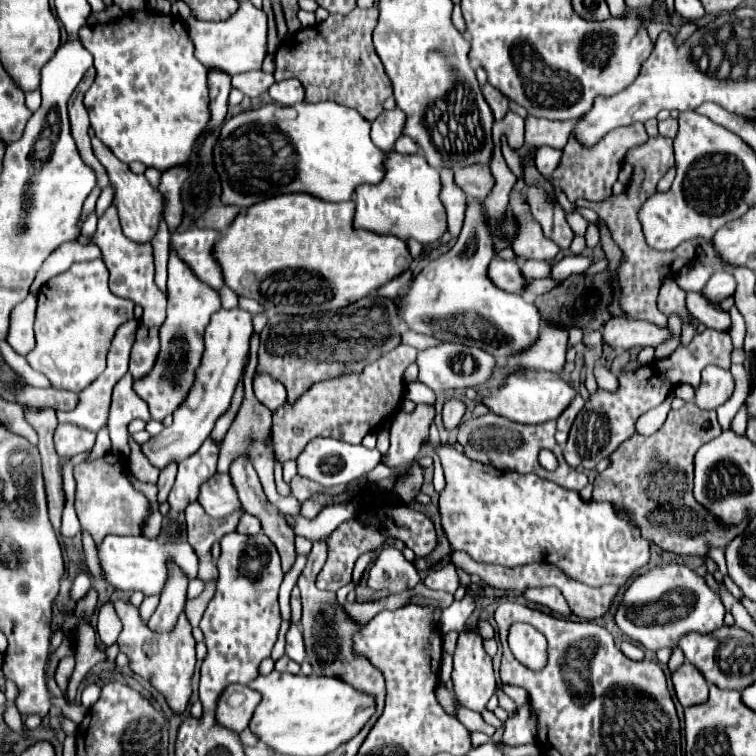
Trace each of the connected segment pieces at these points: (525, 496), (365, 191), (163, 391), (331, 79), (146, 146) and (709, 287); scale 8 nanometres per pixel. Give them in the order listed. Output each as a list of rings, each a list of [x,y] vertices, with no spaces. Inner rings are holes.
[[[440,445],[438,457],[444,469],[446,487],[440,491],[438,509],[442,529],[454,551],[466,551],[478,563],[492,563],[504,567],[518,567],[526,563],[550,563],[570,575],[570,579],[600,587],[606,583],[622,587],[630,575],[642,569],[650,559],[650,545],[640,539],[638,529],[614,513],[610,503],[582,501],[578,491],[568,491],[534,473],[522,475],[516,471],[498,471],[490,465],[476,463],[456,451],[452,445]]]
[[[392,151],[392,157],[384,161],[384,179],[376,185],[360,185],[354,191],[354,227],[364,227],[374,233],[382,235],[394,235],[400,239],[416,239],[418,243],[430,245],[436,243],[442,233],[446,231],[446,211],[444,205],[438,199],[440,193],[440,175],[438,171],[432,171],[428,163],[424,163],[424,157],[420,153],[416,155],[400,155]]]
[[[170,255],[168,263],[168,307],[166,321],[160,327],[160,351],[154,367],[142,379],[134,379],[132,389],[148,403],[150,415],[156,421],[164,421],[166,415],[172,415],[188,397],[192,383],[196,381],[196,371],[204,353],[204,327],[210,315],[220,311],[220,297],[214,289],[200,283],[192,277],[192,271]]]
[[[376,7],[354,9],[348,15],[336,13],[314,27],[296,31],[276,51],[276,81],[296,77],[304,87],[306,103],[334,99],[356,109],[366,121],[374,121],[382,111],[382,103],[392,95],[390,79],[372,45],[376,19]]]
[[[138,11],[122,15],[110,23],[84,25],[80,43],[94,57],[96,79],[84,93],[84,107],[96,137],[122,161],[142,161],[146,167],[168,171],[190,157],[192,145],[210,121],[206,67],[194,55],[194,43],[184,31],[184,23],[176,15],[158,11]]]
[[[716,271],[702,289],[702,295],[712,303],[722,303],[726,297],[734,295],[736,281],[730,271]]]

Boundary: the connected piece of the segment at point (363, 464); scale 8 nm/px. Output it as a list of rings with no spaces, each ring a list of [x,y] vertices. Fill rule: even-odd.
[[[316,437],[296,457],[296,465],[298,465],[298,475],[316,481],[324,487],[332,487],[332,485],[348,483],[352,479],[360,479],[362,475],[370,473],[380,463],[380,459],[382,455],[378,449],[366,449],[364,445],[348,445],[332,437]]]

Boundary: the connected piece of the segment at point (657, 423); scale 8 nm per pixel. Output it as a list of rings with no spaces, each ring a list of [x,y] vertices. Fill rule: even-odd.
[[[672,390],[670,392],[670,397],[668,397],[660,407],[646,411],[646,413],[636,421],[636,433],[644,435],[644,437],[650,437],[652,433],[656,433],[656,431],[664,425],[666,413],[668,413],[668,409],[670,409],[670,401],[672,401],[675,396],[676,394],[674,390]]]

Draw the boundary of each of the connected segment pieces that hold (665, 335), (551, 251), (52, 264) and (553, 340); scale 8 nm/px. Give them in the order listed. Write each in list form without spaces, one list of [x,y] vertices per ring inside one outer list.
[[[612,317],[602,327],[604,343],[614,347],[616,351],[628,351],[636,347],[652,347],[666,343],[672,337],[672,331],[668,327],[658,327],[648,321],[636,321],[630,317]]]
[[[512,193],[510,195],[510,207],[514,209],[516,219],[520,219],[520,231],[512,243],[516,261],[530,261],[530,259],[538,259],[538,261],[552,261],[556,257],[556,253],[560,251],[550,239],[546,239],[538,227],[538,223],[532,219],[530,215],[530,207],[524,199],[522,193]]]
[[[77,240],[62,243],[40,267],[40,271],[36,273],[36,279],[30,285],[30,291],[36,293],[50,277],[66,271],[72,263],[89,261],[92,258],[102,257],[102,251],[96,245],[83,245]]]
[[[546,325],[546,329],[540,331],[536,343],[512,355],[512,361],[514,365],[520,365],[524,369],[536,369],[536,361],[538,361],[538,369],[546,369],[564,377],[566,341],[568,341],[568,331]]]

